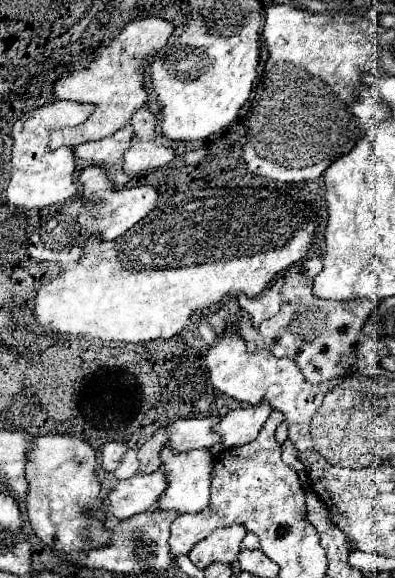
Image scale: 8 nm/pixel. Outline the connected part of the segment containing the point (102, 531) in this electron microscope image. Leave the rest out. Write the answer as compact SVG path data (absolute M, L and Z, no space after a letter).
M35 435L27 451L27 523L33 533L51 549L69 553L77 549L101 547L109 541L109 529L101 517L85 517L81 511L99 503L99 487L95 475L95 451L83 439L67 435Z

